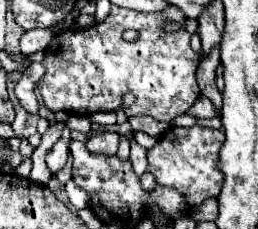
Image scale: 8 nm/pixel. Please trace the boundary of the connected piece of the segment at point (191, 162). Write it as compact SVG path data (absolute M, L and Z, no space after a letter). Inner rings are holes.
M169 128L147 152L149 160L149 172L155 176L155 180L163 186L173 186L181 190L181 194L187 196L189 206L199 206L205 198L219 196L223 174L219 170L219 150L225 142L223 130L211 130L211 128Z

